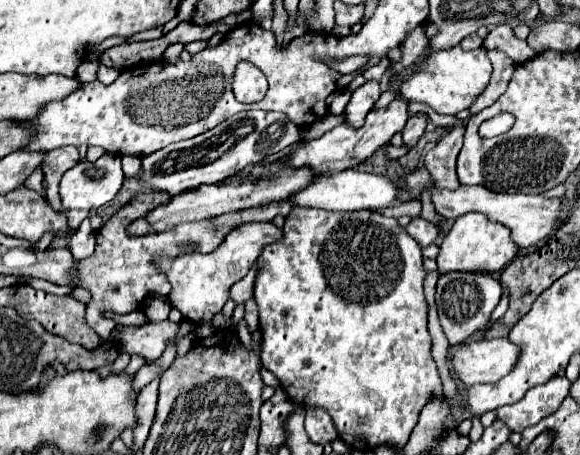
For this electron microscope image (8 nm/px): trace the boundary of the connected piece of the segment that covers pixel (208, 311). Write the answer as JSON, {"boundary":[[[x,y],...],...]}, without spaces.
{"boundary":[[[249,222],[249,228],[231,230],[227,238],[219,244],[219,248],[211,254],[189,252],[179,256],[177,260],[165,260],[165,256],[157,258],[157,266],[169,276],[169,282],[173,286],[169,294],[171,306],[181,310],[181,314],[195,324],[211,322],[211,318],[221,312],[223,304],[229,300],[231,286],[249,272],[265,246],[279,242],[281,238],[283,232],[273,222]]]}

